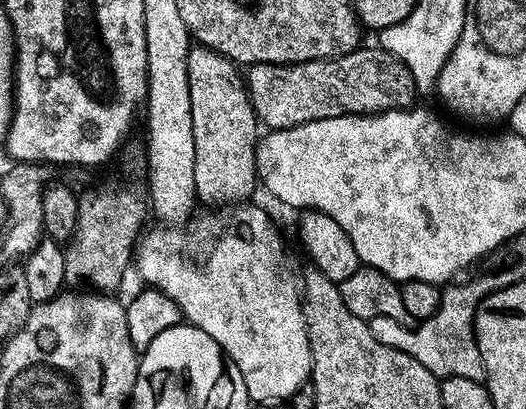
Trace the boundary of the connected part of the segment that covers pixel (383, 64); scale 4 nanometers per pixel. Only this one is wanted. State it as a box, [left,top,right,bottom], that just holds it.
[246,46,416,129]

